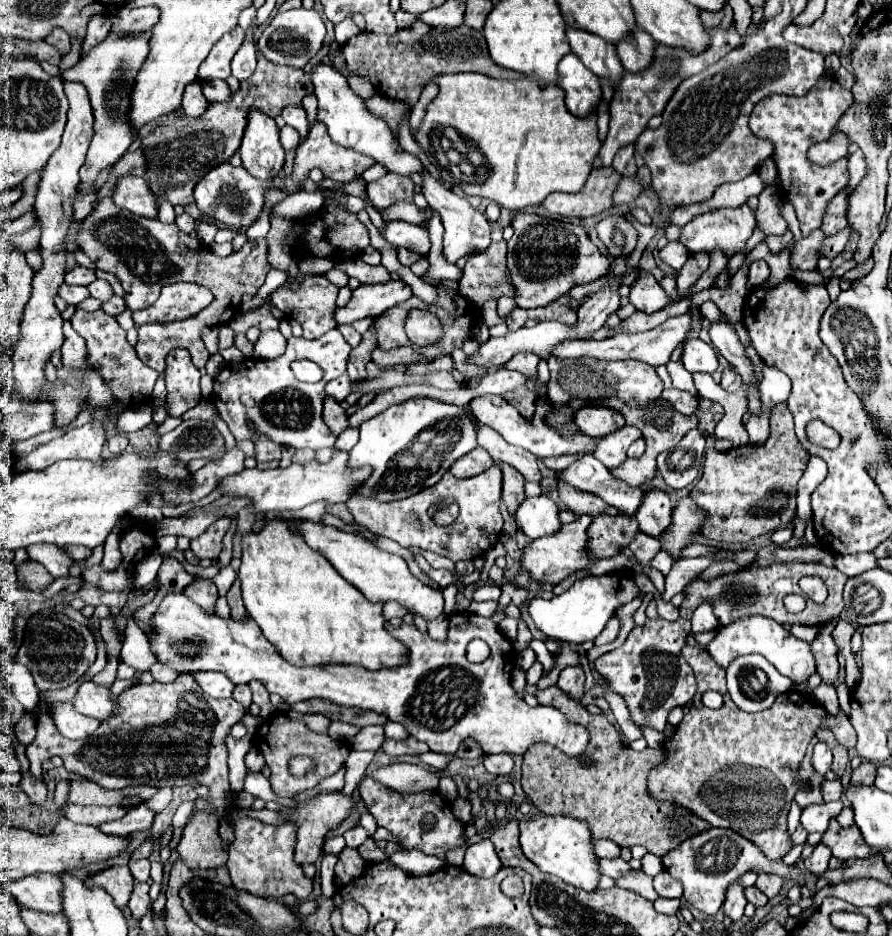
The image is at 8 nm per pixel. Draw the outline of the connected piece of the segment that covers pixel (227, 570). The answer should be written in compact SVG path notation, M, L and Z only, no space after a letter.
M225 566L225 568L219 570L219 574L213 578L213 582L215 582L217 588L219 588L219 596L225 596L225 594L227 594L227 590L229 590L231 584L235 582L235 578L237 578L237 572L235 572L231 566Z

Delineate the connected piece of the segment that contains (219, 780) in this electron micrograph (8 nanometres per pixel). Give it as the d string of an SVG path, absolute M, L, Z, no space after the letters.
M181 674L175 682L171 684L161 684L161 682L151 682L151 684L137 684L119 696L119 706L133 706L133 712L125 712L123 718L119 714L109 718L109 724L101 724L101 730L97 730L93 736L87 740L69 740L59 734L59 730L53 724L53 718L47 710L47 704L39 704L39 722L37 722L37 736L35 740L27 746L27 758L31 762L31 776L37 780L43 780L41 764L49 760L51 756L61 756L63 764L67 770L85 776L99 786L107 788L123 788L123 786L181 786L181 784L191 784L199 782L205 784L209 789L209 812L195 810L195 815L187 822L183 828L183 838L177 846L179 860L187 864L189 868L201 870L201 868L219 868L227 862L227 850L225 842L219 838L217 828L219 828L219 818L229 812L231 804L231 788L229 788L229 776L227 776L227 746L225 746L225 736L229 730L247 714L247 708L239 704L233 698L227 700L215 700L207 696L197 682L193 680L191 674Z

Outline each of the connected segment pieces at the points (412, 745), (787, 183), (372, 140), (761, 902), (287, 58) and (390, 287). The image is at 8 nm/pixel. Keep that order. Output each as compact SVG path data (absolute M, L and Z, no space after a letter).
M409 736L405 740L389 740L389 738L385 738L383 750L389 756L419 756L419 754L425 754L429 748L427 748L427 744L423 744L423 742L415 740L413 736Z
M825 74L819 78L817 86L807 96L797 98L787 94L773 94L763 98L751 112L749 128L759 138L769 138L775 144L773 160L777 164L779 178L781 178L779 194L783 200L791 200L791 204L795 206L803 236L811 234L815 228L821 226L821 218L827 208L827 202L847 184L847 158L841 158L827 168L819 168L807 160L805 152L813 144L827 140L831 136L839 118L851 106L851 102L853 102L851 92L843 88L835 80L835 76Z
M319 64L313 72L313 84L315 84L315 96L319 100L319 106L317 106L317 120L323 122L329 130L329 136L333 142L345 146L345 148L351 148L359 154L365 154L369 158L373 158L377 164L381 164L387 172L393 172L397 176L411 176L411 174L423 174L427 172L427 168L417 156L409 154L407 150L403 150L397 140L395 140L395 134L393 130L389 128L389 124L371 114L363 102L361 96L357 96L355 92L351 92L351 86L347 84L347 78L341 76L335 68L329 68L329 66L323 66Z
M757 886L745 888L745 898L747 898L751 904L755 904L755 906L765 906L765 904L769 902L769 898L767 898Z
M297 8L297 10L277 12L271 18L271 22L267 24L267 28L261 32L261 36L257 40L257 48L273 64L285 64L285 66L303 70L309 64L309 58L313 58L321 50L323 38L325 38L325 24L323 24L319 12Z
M389 280L387 284L359 284L353 290L353 296L345 308L337 308L335 320L337 326L341 324L353 324L359 318L367 316L381 316L387 308L411 298L411 288L397 280Z

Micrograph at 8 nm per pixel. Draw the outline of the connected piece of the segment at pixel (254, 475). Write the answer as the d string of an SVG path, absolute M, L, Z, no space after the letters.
M335 452L333 458L327 464L319 462L307 462L307 464L291 464L289 468L281 470L243 470L235 476L223 478L219 488L223 488L223 494L235 494L237 498L249 498L249 502L261 510L265 516L285 516L289 518L293 510L301 510L307 504L325 500L325 502L347 502L361 484L371 476L371 466L363 468L351 468L347 452Z

